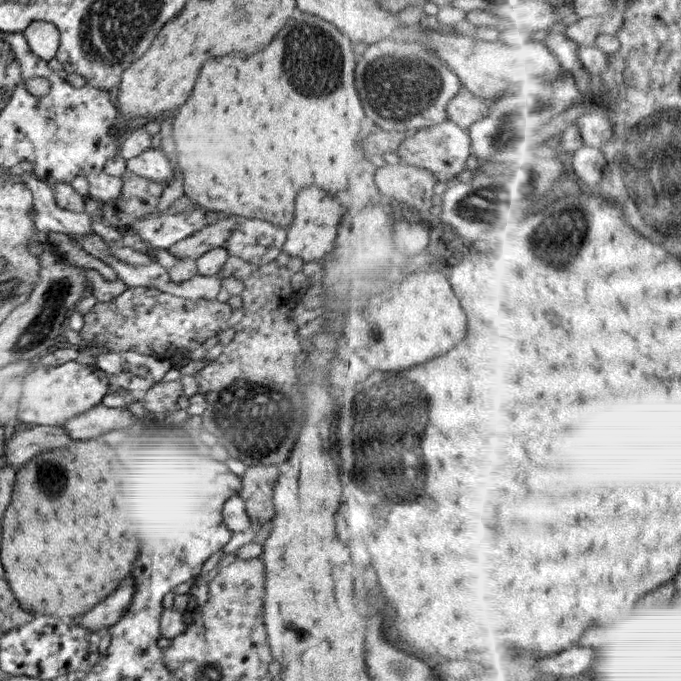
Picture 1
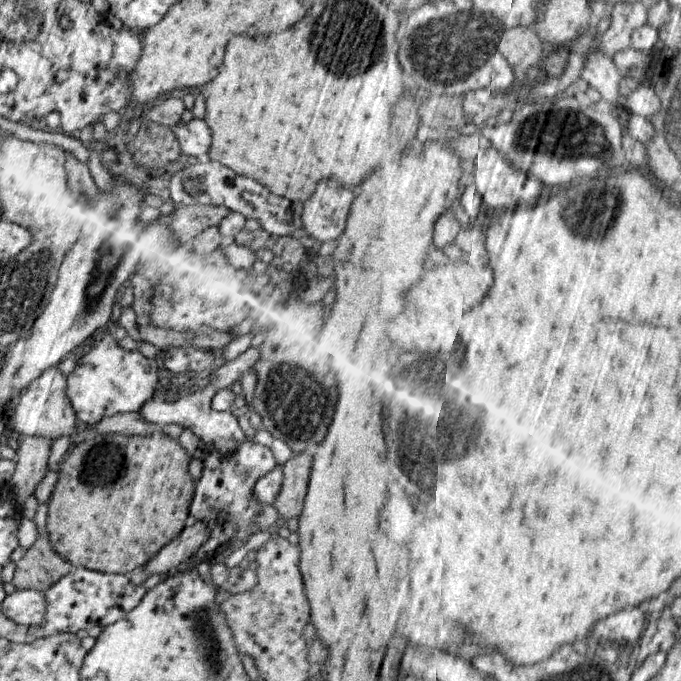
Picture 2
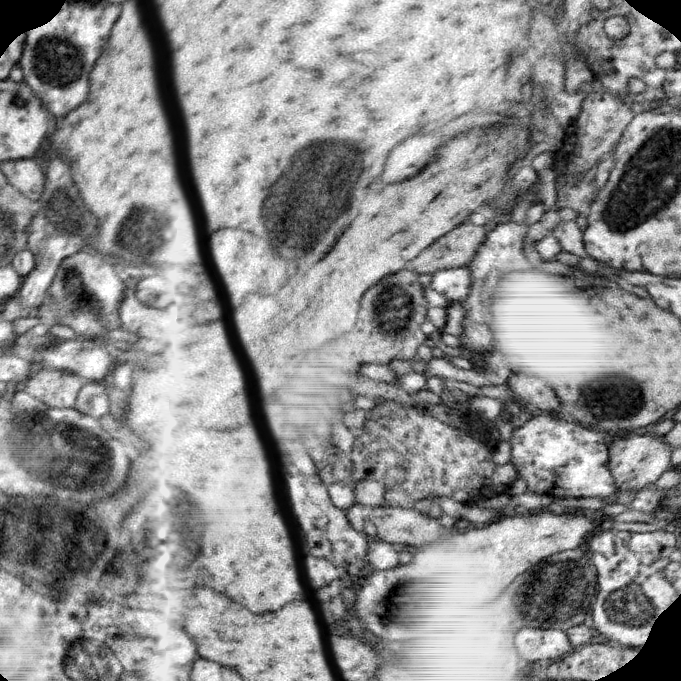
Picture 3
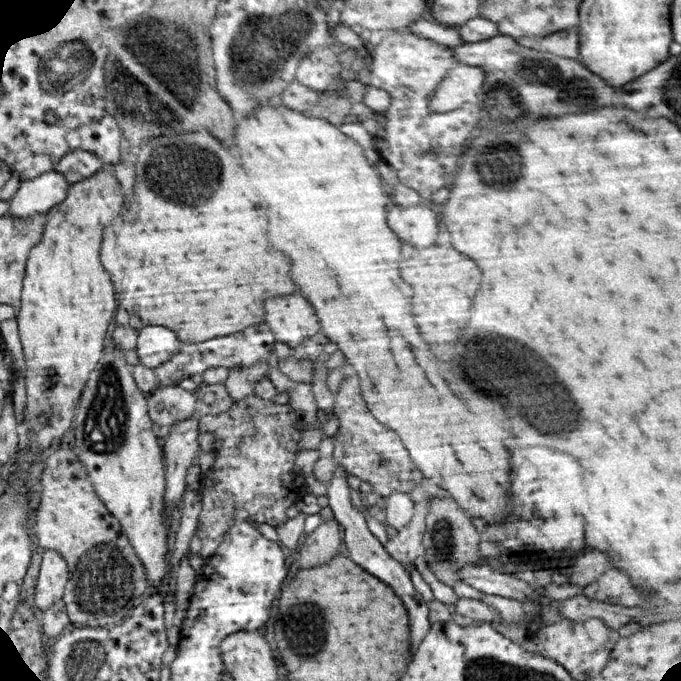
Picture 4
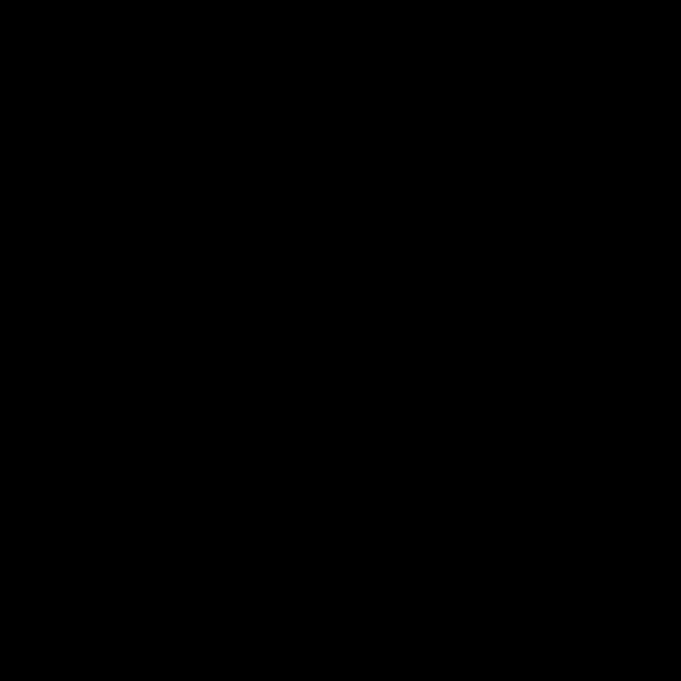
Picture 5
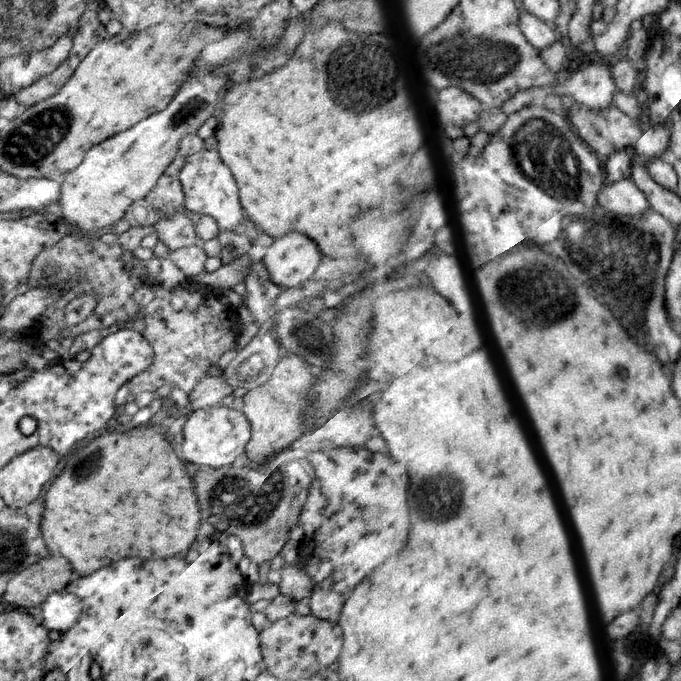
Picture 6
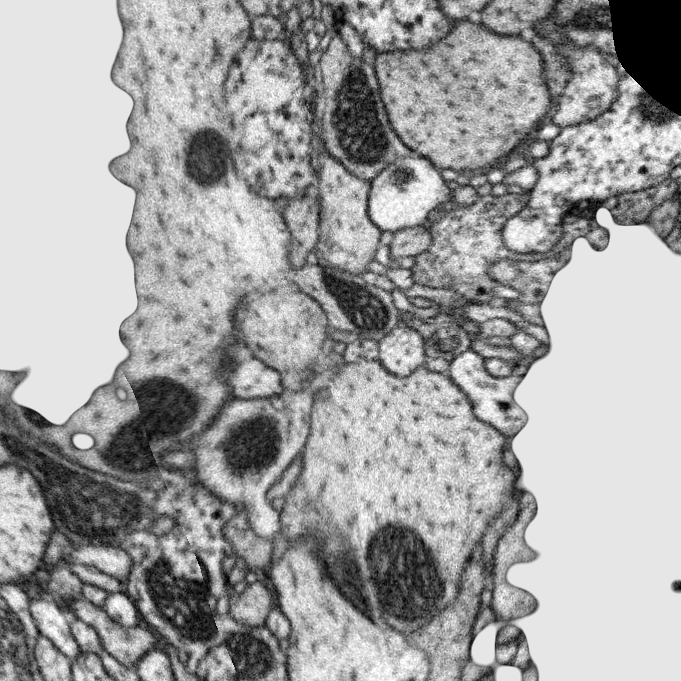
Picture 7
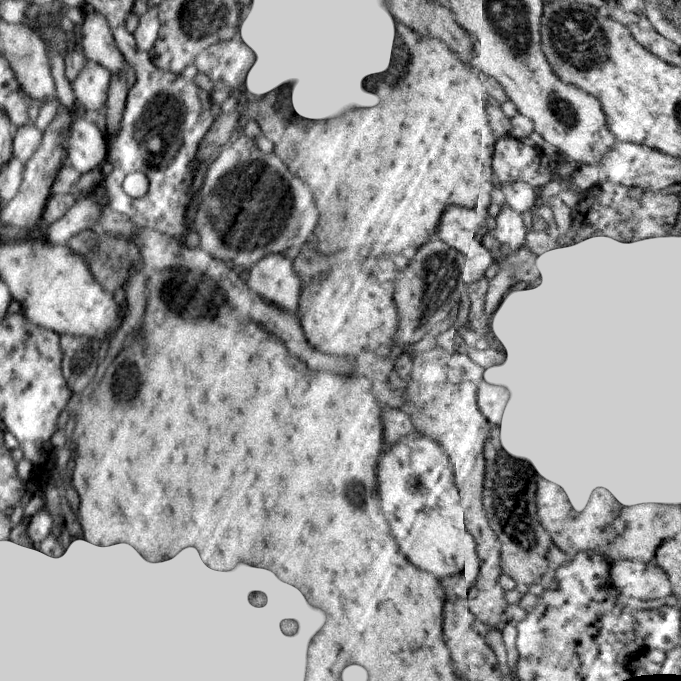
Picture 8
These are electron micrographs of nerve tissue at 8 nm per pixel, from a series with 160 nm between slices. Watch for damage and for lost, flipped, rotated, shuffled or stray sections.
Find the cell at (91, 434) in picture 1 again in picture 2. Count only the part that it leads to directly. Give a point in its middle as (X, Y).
(220, 432)

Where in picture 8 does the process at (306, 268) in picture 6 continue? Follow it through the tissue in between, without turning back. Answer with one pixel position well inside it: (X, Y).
(463, 228)

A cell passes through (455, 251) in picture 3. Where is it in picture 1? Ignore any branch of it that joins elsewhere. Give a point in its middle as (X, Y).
(256, 488)

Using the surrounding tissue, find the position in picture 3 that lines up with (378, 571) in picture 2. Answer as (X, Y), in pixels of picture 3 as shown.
(453, 143)

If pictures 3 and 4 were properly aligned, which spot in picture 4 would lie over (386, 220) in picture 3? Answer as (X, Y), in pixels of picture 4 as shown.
(477, 453)

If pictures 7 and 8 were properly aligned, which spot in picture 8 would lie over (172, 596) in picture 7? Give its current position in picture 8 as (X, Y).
(139, 131)

